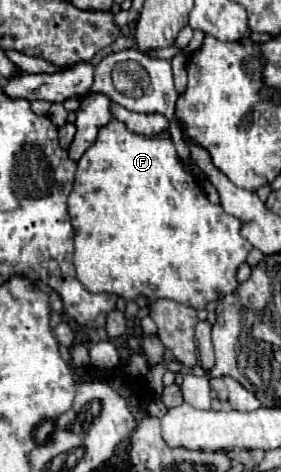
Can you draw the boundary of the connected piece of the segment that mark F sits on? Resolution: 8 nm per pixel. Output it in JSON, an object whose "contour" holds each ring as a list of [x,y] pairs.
{"contour":[[[112,118],[96,136],[96,142],[82,154],[82,158],[78,160],[78,168],[76,168],[76,178],[74,178],[74,188],[68,196],[68,214],[72,218],[72,226],[74,226],[74,266],[76,266],[76,276],[80,280],[80,284],[94,294],[116,294],[122,296],[126,302],[136,300],[138,296],[146,296],[148,300],[158,300],[158,298],[170,298],[174,302],[186,304],[194,310],[202,310],[206,308],[208,302],[214,300],[222,300],[228,294],[236,294],[238,290],[238,280],[236,280],[236,272],[238,268],[246,262],[248,252],[252,250],[252,244],[242,238],[240,228],[242,222],[230,214],[226,214],[222,210],[222,206],[214,206],[206,194],[200,190],[200,186],[196,184],[194,176],[186,170],[186,166],[182,164],[182,160],[176,154],[176,148],[172,144],[170,132],[162,130],[156,136],[144,136],[144,134],[136,134],[132,130],[128,130],[128,126],[116,118]]]}

